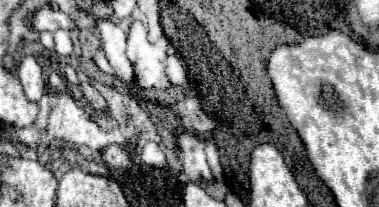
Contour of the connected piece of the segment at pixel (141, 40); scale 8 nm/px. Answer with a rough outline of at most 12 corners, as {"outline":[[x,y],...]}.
{"outline":[[146,26],[128,30],[126,54],[136,88],[166,90],[166,50],[150,44]]}

